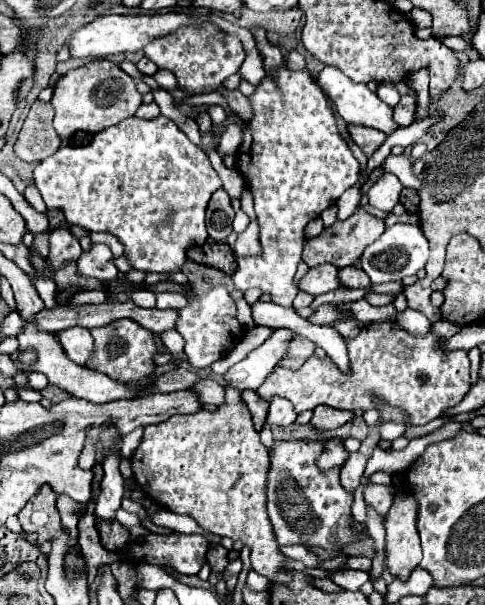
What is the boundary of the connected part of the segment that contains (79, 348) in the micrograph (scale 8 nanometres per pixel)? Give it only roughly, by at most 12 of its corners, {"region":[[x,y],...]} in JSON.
{"region":[[71,326],[57,332],[65,354],[85,364],[93,354],[87,328]]}

